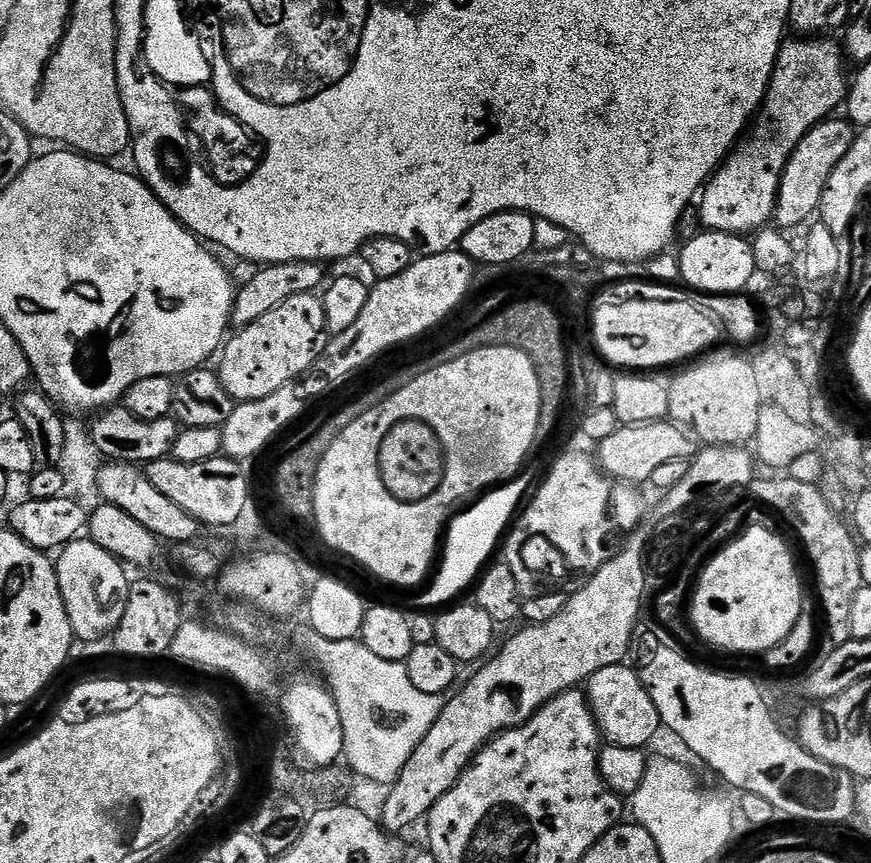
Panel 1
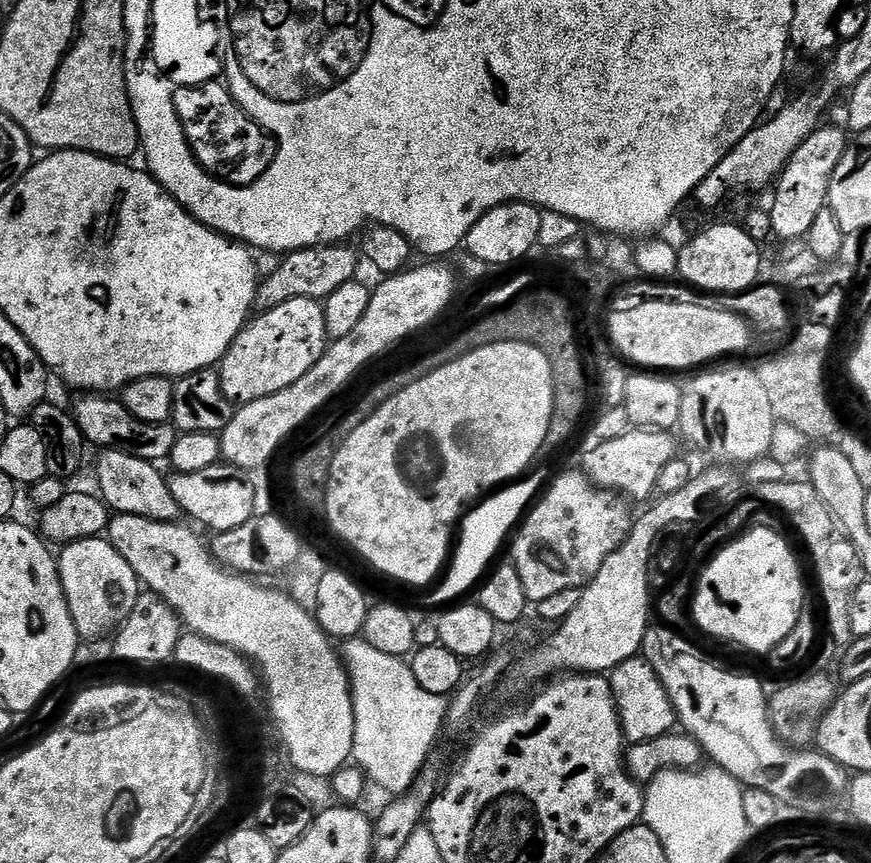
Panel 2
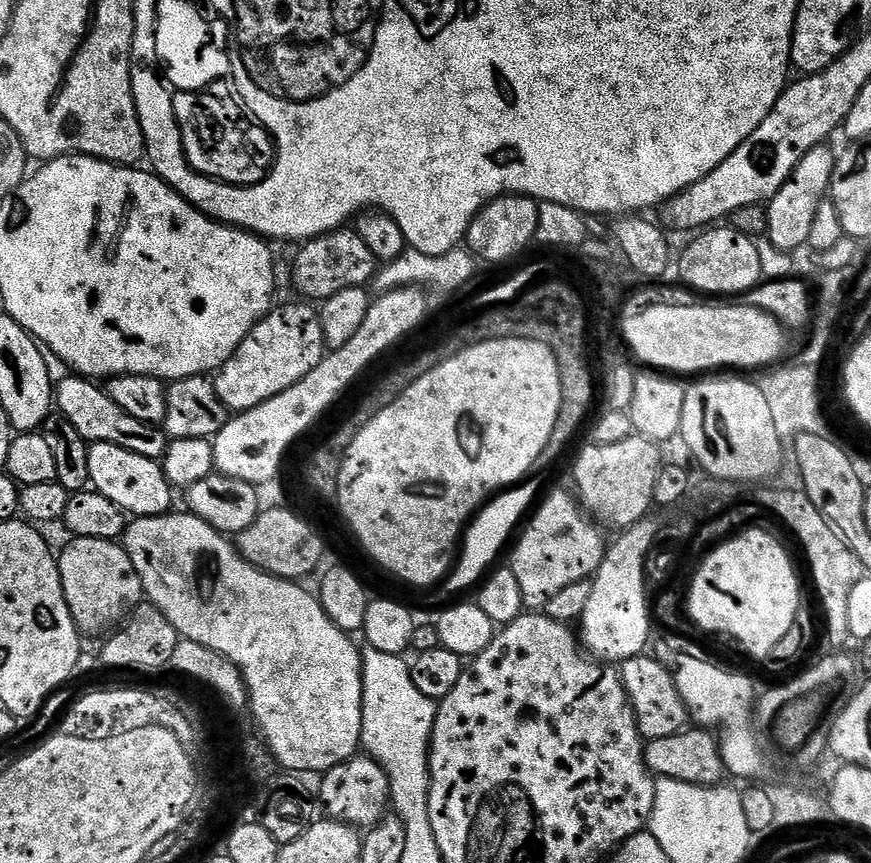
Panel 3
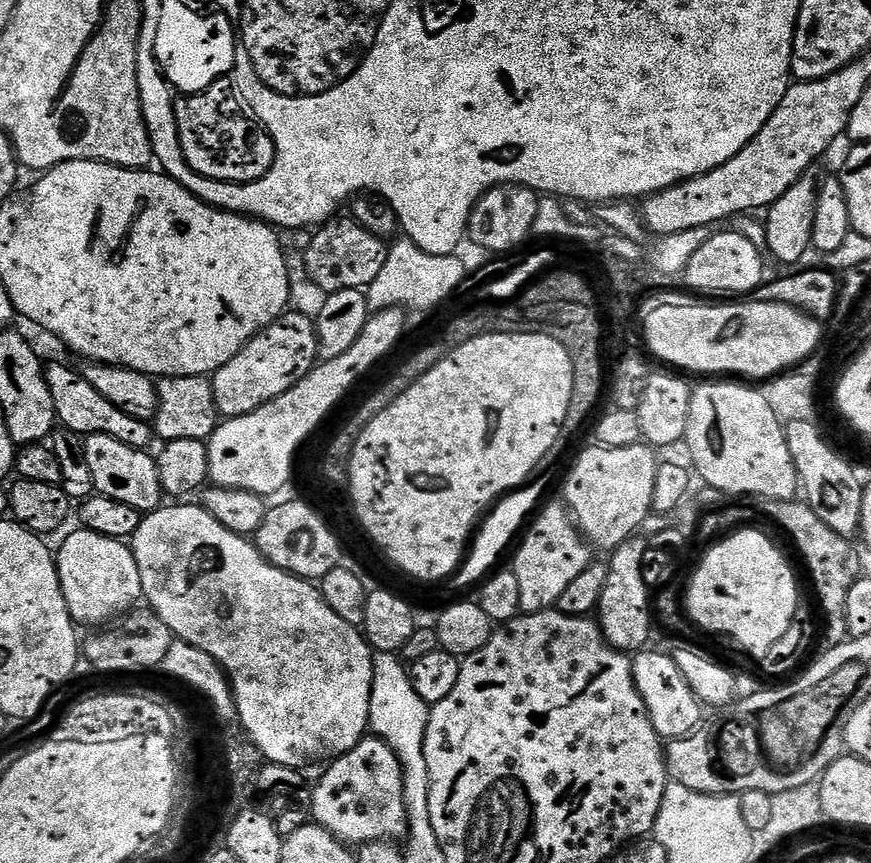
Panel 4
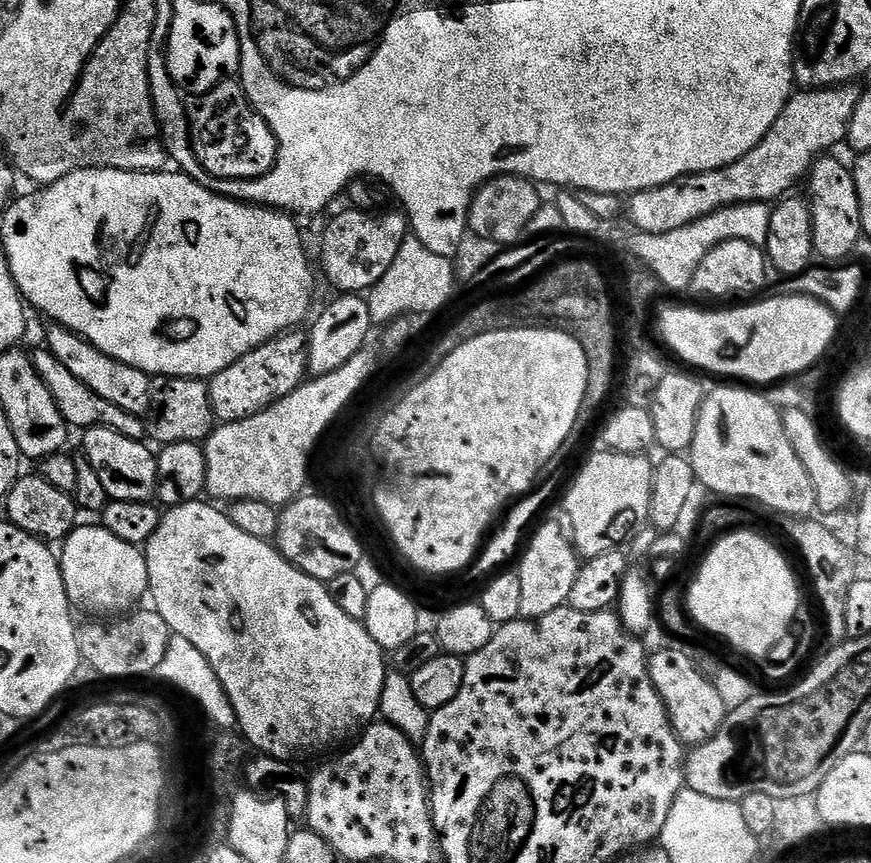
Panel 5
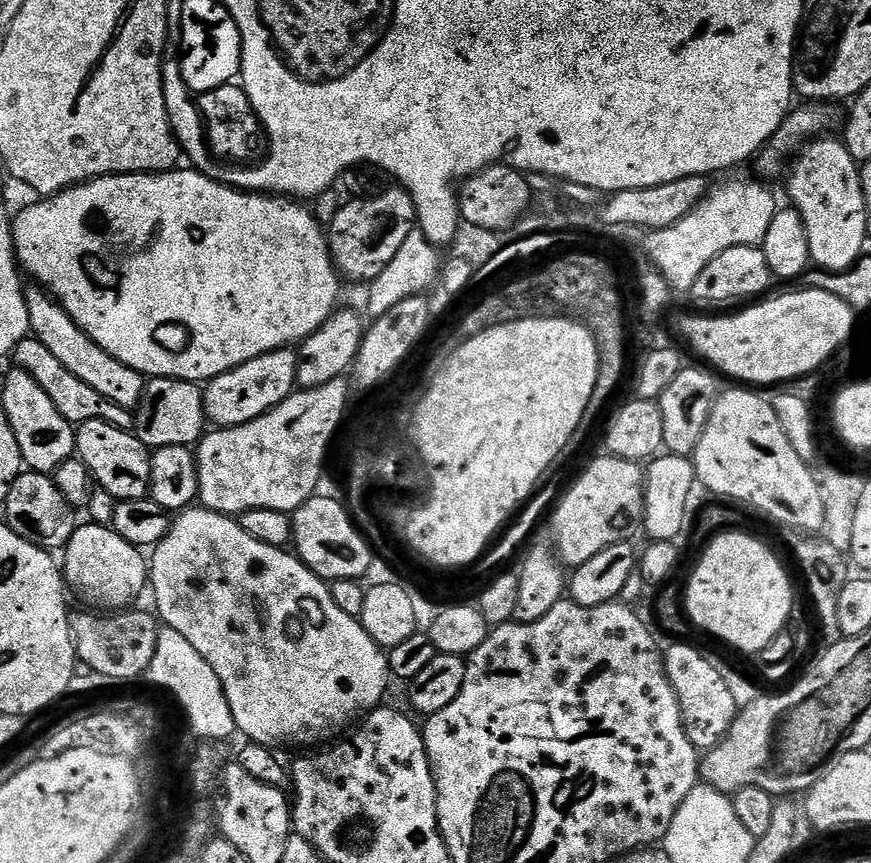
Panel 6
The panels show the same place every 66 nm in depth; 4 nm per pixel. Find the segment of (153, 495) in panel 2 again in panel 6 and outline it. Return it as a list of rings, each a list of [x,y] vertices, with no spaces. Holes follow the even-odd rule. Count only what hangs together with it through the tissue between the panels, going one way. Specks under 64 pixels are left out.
[[[101,420],[81,424],[76,428],[76,456],[86,462],[93,481],[117,502],[143,500],[148,496],[152,452],[138,439],[135,431],[118,430],[118,426]]]

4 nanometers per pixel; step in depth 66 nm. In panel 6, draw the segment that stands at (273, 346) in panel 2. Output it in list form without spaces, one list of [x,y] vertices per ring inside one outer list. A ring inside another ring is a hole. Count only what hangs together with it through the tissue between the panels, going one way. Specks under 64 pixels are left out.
[[[279,348],[270,354],[250,358],[250,362],[242,362],[242,366],[207,381],[203,389],[207,423],[216,428],[233,428],[254,422],[254,418],[262,418],[262,414],[297,391],[297,359],[297,353],[292,348]]]

